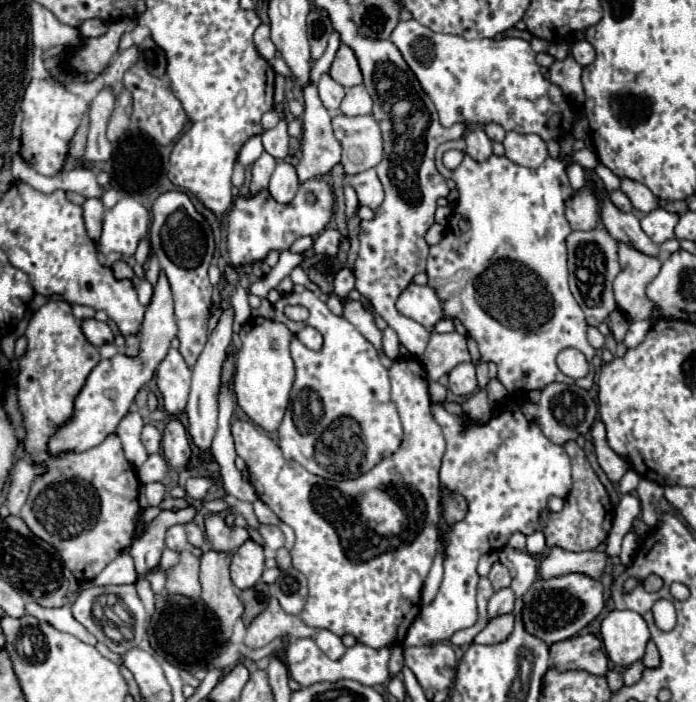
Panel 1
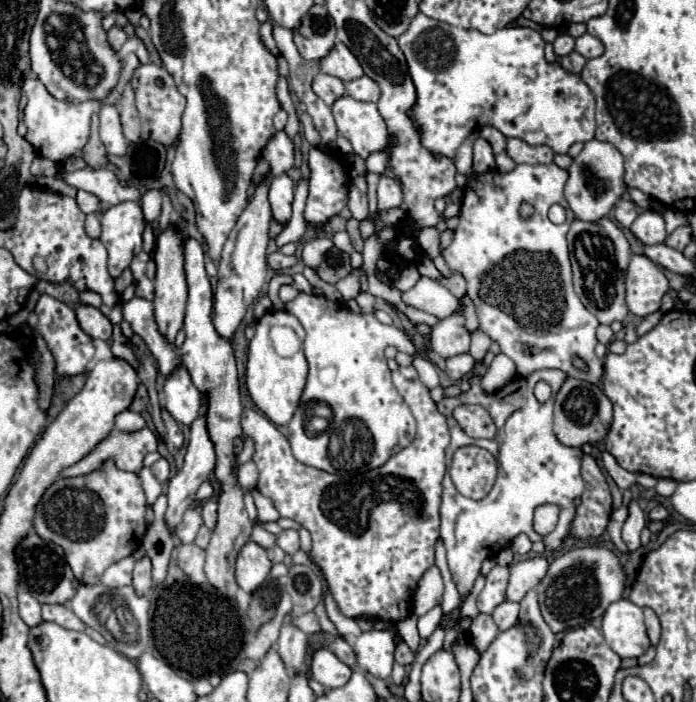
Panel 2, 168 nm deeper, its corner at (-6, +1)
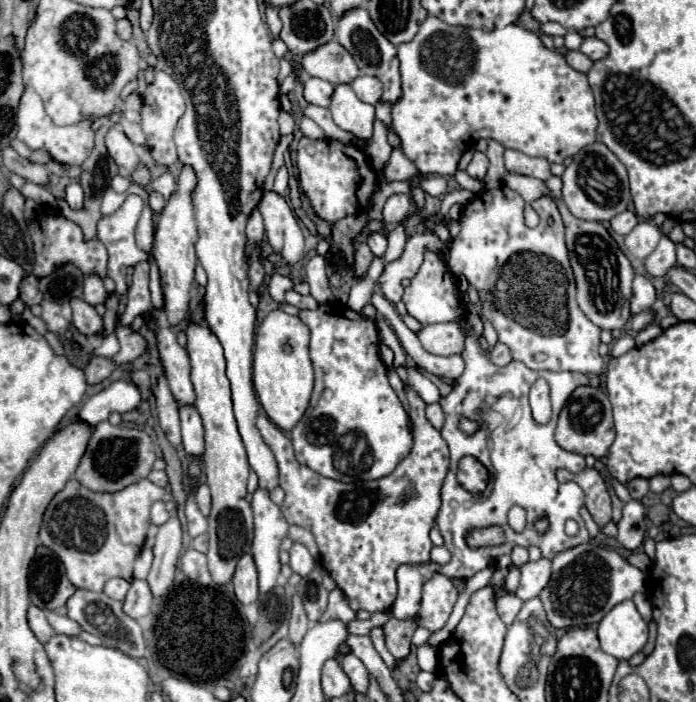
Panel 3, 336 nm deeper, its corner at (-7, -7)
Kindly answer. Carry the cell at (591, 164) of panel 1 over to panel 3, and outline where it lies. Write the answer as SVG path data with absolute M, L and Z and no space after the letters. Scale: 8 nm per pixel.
M428 16L414 40L398 46L398 60L402 96L392 104L392 126L400 138L400 150L424 176L454 176L460 156L478 138L492 138L504 148L540 156L548 162L564 162L564 158L596 142L594 96L586 74L568 66L562 52L546 48L534 32L516 24L500 30L474 30L450 26L436 16Z

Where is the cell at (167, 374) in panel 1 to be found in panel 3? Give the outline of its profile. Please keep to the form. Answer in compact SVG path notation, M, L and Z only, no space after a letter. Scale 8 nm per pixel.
M182 406L180 408L180 422L182 422L182 444L184 450L190 456L202 456L204 454L204 432L202 432L202 420L194 406Z

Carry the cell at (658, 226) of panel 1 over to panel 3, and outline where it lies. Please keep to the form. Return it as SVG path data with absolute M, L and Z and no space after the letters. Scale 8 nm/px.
M640 220L636 228L628 236L624 236L624 246L628 248L630 254L634 254L634 258L642 260L656 248L660 238L662 230L652 220Z

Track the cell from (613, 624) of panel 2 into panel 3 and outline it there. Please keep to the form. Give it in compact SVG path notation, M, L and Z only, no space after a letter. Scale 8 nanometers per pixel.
M632 600L616 604L600 620L596 632L602 650L618 660L632 658L648 640L648 626Z

